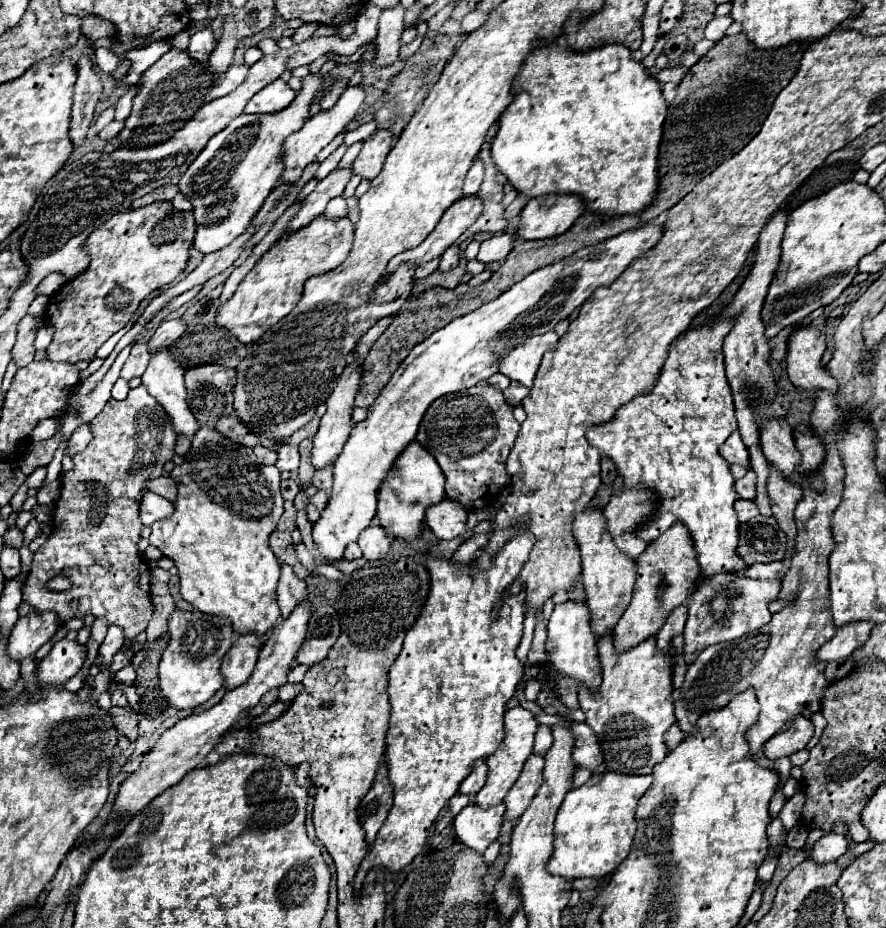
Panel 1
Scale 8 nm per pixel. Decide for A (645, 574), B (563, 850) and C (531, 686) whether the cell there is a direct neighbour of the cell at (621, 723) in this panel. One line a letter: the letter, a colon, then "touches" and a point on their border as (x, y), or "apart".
A: touches (629, 648)
B: touches (628, 774)
C: apart

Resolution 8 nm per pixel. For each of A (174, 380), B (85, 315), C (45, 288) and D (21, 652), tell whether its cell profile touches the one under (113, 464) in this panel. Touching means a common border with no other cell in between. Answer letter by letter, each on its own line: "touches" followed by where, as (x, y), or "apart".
A: touches (160, 409)
B: apart
C: apart
D: touches (46, 613)

